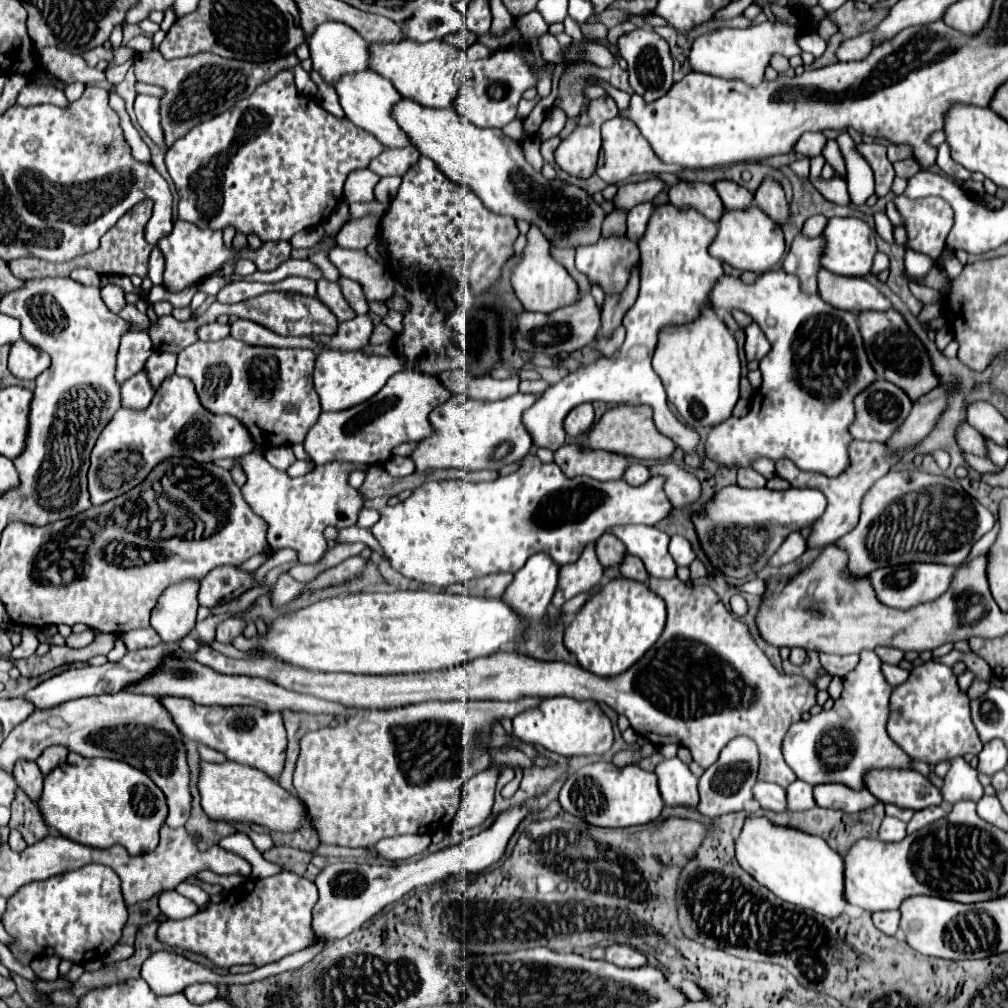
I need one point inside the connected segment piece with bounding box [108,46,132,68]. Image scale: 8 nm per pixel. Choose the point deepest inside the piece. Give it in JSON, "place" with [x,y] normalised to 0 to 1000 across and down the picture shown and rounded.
{"place":[121,54]}

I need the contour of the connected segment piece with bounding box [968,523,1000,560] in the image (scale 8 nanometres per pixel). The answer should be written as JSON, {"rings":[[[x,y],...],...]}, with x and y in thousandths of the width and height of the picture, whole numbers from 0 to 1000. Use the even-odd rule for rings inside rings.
{"rings":[[[990,519],[986,521],[984,526],[978,529],[970,538],[966,538],[966,542],[964,542],[964,548],[962,548],[962,552],[960,552],[960,556],[964,556],[964,554],[968,554],[970,550],[974,550],[982,544],[982,542],[986,539],[988,532],[991,528],[992,522]]]}

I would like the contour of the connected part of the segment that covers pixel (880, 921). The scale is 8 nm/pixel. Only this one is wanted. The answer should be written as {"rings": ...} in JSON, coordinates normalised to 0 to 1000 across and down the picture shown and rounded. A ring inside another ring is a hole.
{"rings":[[[881,903],[881,905],[867,905],[865,915],[871,923],[875,923],[881,929],[887,929],[891,925],[891,915],[893,915],[893,905],[891,903]]]}

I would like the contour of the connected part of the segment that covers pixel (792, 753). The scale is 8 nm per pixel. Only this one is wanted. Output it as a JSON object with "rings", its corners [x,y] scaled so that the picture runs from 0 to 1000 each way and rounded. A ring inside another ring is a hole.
{"rings":[[[865,645],[853,647],[853,657],[837,673],[837,687],[835,692],[827,696],[827,702],[782,722],[776,734],[776,746],[780,758],[794,774],[806,780],[833,776],[843,782],[857,782],[855,772],[865,762],[901,762],[903,752],[891,738],[885,738],[877,722],[883,708],[881,692],[885,681],[877,675],[873,659],[873,653]]]}

